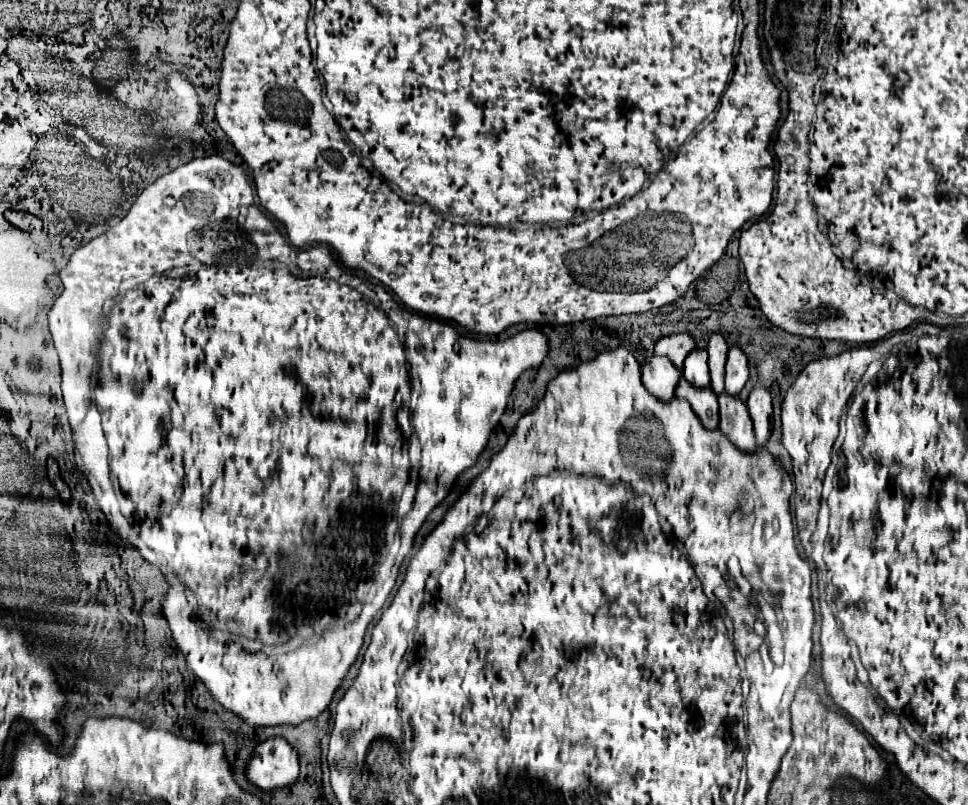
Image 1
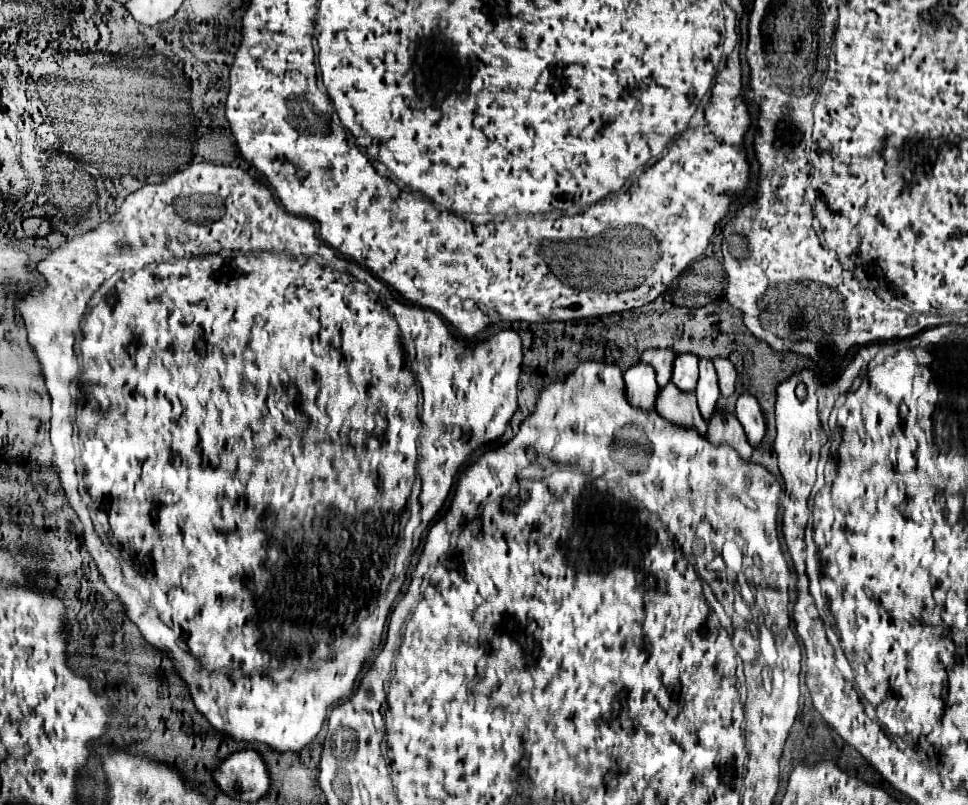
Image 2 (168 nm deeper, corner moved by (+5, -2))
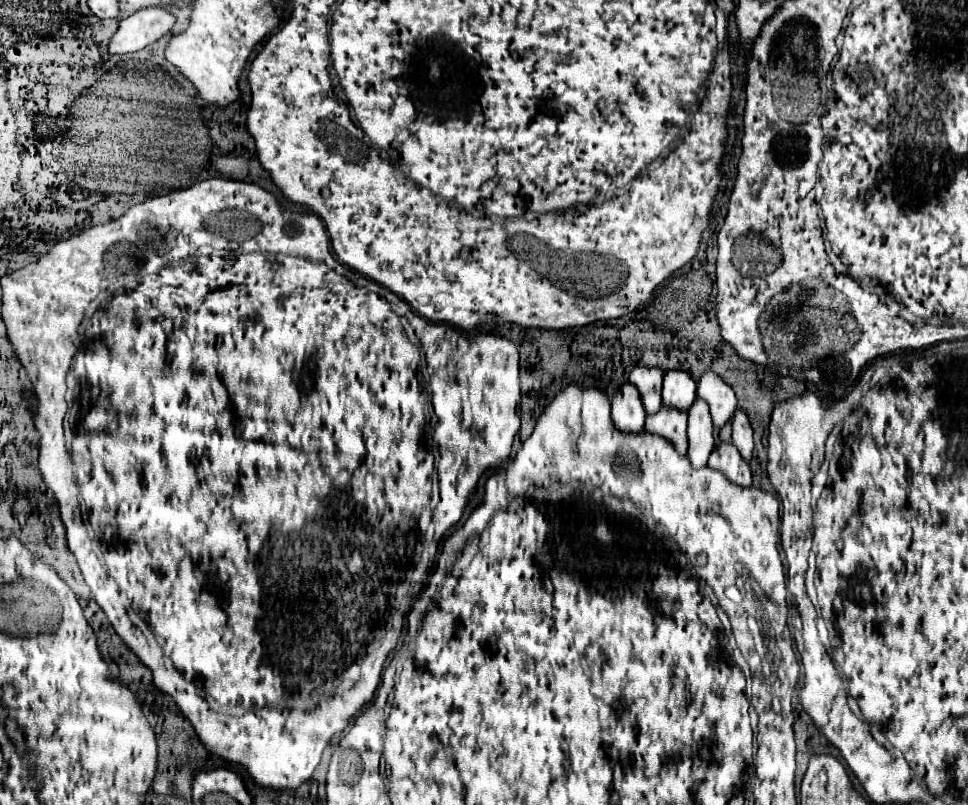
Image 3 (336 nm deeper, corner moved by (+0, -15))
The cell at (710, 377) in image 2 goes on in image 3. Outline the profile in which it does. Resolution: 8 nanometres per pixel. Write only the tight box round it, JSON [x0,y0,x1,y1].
[687,399,715,469]

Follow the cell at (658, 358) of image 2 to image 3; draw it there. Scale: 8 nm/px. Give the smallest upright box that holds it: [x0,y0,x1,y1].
[629,367,665,413]

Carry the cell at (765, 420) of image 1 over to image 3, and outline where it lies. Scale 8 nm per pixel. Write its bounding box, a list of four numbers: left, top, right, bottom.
[733,409,755,461]

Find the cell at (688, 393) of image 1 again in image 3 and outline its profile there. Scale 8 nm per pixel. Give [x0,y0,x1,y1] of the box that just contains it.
[645,407,689,455]

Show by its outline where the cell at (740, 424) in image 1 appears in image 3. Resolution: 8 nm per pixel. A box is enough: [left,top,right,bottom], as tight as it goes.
[709,443,751,487]

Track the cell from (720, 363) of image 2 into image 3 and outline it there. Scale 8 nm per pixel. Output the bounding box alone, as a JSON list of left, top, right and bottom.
[697,371,737,427]

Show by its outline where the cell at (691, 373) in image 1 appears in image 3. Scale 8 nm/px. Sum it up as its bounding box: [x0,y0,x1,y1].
[663,371,697,411]

